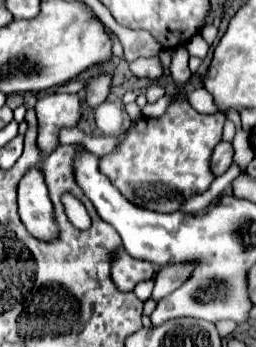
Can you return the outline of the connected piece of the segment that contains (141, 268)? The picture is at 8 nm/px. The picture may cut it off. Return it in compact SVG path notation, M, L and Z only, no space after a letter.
M120 248L112 264L112 280L118 290L132 292L138 282L150 280L152 276L154 276L154 266L150 262L134 260L130 258L128 252L124 252L124 248Z

